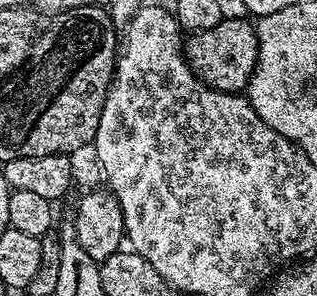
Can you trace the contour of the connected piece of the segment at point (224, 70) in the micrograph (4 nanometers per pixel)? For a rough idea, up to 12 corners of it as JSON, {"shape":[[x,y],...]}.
{"shape":[[223,18],[184,51],[209,88],[238,94],[258,61],[258,33]]}

